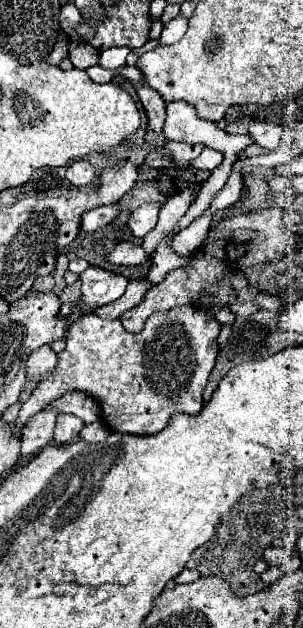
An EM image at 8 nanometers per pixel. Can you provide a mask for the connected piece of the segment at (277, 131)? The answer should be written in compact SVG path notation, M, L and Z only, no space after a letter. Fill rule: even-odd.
M251 121L249 127L249 135L255 139L257 145L261 145L263 149L275 149L281 143L285 129L277 123L265 123L265 121Z

